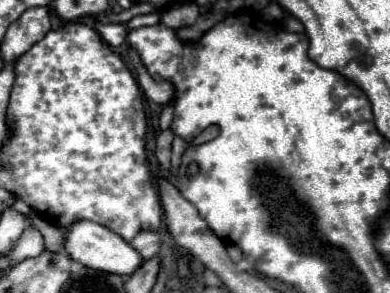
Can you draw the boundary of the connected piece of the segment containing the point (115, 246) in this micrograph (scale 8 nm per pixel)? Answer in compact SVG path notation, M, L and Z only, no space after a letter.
M85 219L75 221L65 229L65 251L69 253L71 259L79 261L81 265L89 269L99 269L105 273L131 275L143 263L139 253L135 253L135 249L131 249L131 245L125 243L117 233L113 233L111 229L95 221L85 221Z

